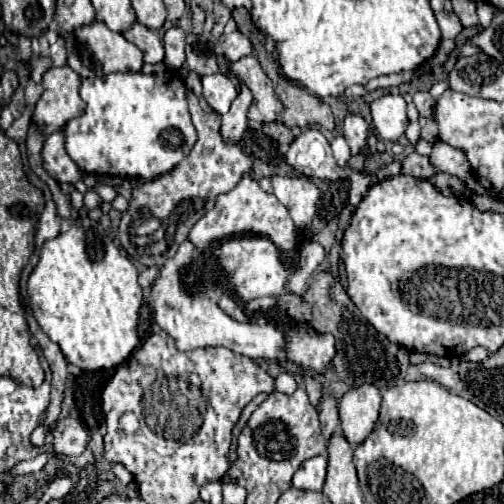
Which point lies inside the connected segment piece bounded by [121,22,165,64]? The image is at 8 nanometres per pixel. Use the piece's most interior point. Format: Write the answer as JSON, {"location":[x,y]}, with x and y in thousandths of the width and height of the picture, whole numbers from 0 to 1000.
{"location":[302,91]}

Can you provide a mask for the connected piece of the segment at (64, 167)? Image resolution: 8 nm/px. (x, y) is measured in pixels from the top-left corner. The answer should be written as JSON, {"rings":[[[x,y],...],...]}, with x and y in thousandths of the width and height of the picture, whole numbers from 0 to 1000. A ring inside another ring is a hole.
{"rings":[[[113,258],[93,270],[85,290],[85,317],[89,337],[113,357],[113,361],[157,361],[165,353],[165,341],[145,325],[137,306],[129,302],[129,266],[125,258]]]}

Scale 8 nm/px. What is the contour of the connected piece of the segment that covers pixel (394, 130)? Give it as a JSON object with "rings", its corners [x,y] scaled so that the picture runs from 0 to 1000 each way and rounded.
{"rings":[[[768,187],[756,190],[736,206],[736,230],[740,230],[740,250],[748,266],[764,282],[788,282],[812,246],[808,234],[808,206],[800,190]]]}

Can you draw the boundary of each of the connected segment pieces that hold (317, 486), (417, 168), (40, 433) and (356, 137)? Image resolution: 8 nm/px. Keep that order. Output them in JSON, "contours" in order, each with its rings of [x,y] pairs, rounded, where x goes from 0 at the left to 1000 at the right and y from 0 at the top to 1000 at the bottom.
{"contours":[[[[625,905],[605,913],[597,929],[581,944],[581,968],[589,972],[617,972],[617,976],[637,976],[645,960],[645,933],[649,933],[649,909],[645,905]]],[[[827,302],[808,306],[800,317],[800,345],[819,345],[827,353],[859,353],[867,345],[867,333],[859,333],[855,317],[847,310],[835,310]]],[[[81,833],[77,849],[69,849],[69,853],[65,853],[65,861],[62,861],[58,877],[62,877],[62,885],[81,889],[81,885],[89,881],[89,873],[93,873],[93,849],[89,849],[89,841],[85,841],[85,833]]],[[[688,226],[681,242],[681,270],[696,290],[696,306],[712,306],[728,290],[728,242],[708,226]]]]}

